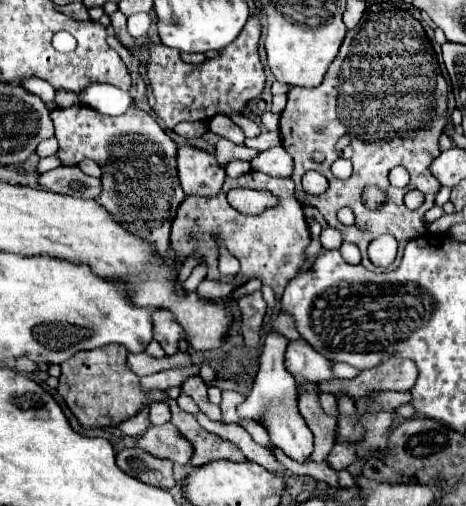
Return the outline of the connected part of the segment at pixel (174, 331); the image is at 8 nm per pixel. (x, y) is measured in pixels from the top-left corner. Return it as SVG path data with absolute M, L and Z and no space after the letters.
M155 311L153 313L153 339L163 347L167 355L177 353L177 343L183 337L183 329L169 311Z

